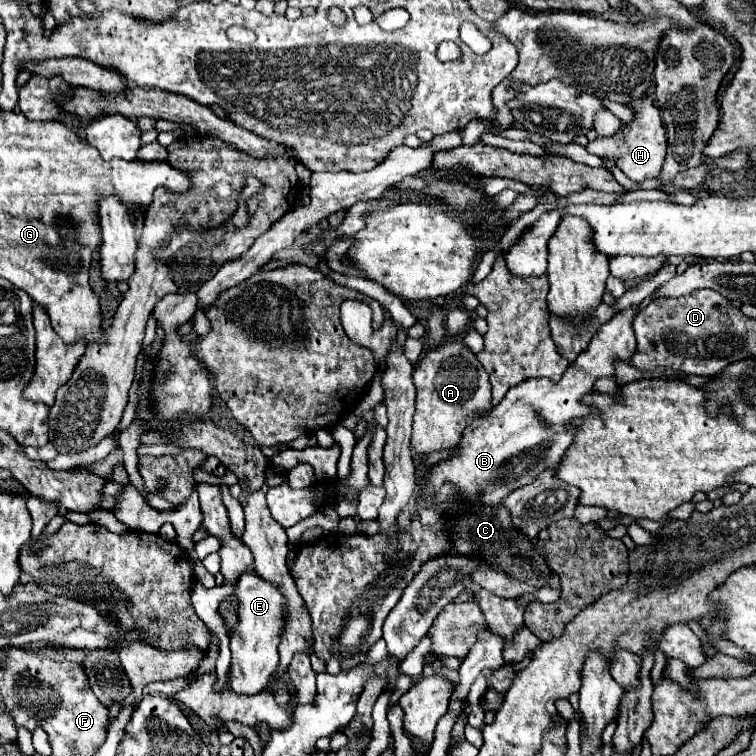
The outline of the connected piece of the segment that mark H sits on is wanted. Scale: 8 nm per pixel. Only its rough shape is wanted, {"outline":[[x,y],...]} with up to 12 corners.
{"outline":[[647,96],[635,122],[587,150],[615,160],[633,182],[659,178],[667,138]]}

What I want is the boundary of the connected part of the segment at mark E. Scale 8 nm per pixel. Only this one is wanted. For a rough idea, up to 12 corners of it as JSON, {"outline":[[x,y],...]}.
{"outline":[[255,572],[233,592],[229,688],[253,696],[279,666],[287,602]]}

